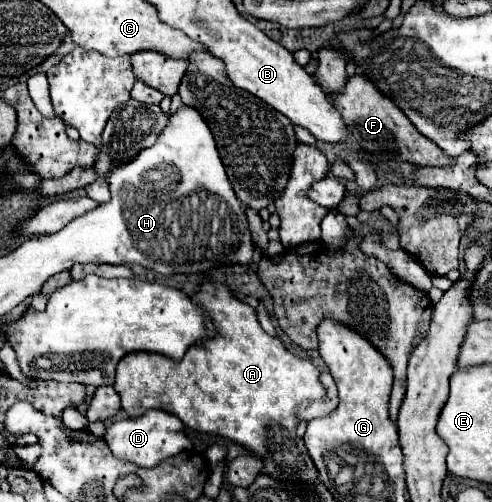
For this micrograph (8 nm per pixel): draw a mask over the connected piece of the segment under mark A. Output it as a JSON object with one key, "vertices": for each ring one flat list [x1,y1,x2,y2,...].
{"vertices":[[206,282,198,288,196,306,208,312,212,324,216,326,216,334,200,344,194,344,186,352,182,362,174,362,172,358,150,352,130,352,128,356,124,356,116,368,114,382,114,388,122,400,122,408,128,412,130,418,138,418,144,414,144,410,150,408,162,408,170,414,176,414,192,430,220,434,238,444,244,444,264,460,264,474,282,480,302,480,308,484,316,484,318,472,312,458,308,456,304,442,296,436,298,420,292,410,304,400,324,398,326,390,320,384,320,372,308,360,298,360,290,350,286,350,280,338,266,334,256,320,254,308,232,296,228,286,222,284,222,290,218,290,216,286,214,290,210,290,212,284,214,282]]}

